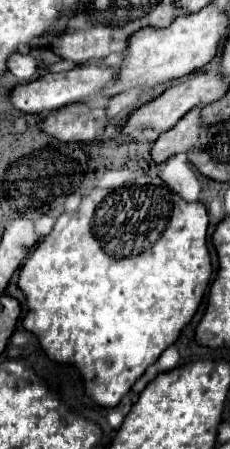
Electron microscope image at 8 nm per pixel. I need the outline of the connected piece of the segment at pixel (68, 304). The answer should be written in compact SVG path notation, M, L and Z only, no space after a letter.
M149 184L149 186L121 186L115 190L107 190L107 188L95 188L91 194L87 194L81 200L79 210L75 212L65 212L57 218L53 230L49 236L45 236L37 248L31 250L29 258L25 260L25 264L21 266L19 272L19 288L25 292L27 296L27 314L23 318L23 328L39 334L41 346L47 352L47 356L51 360L57 362L71 362L75 364L83 378L85 378L85 390L87 394L101 406L117 406L117 402L131 390L131 386L145 374L145 370L155 364L155 360L161 356L161 352L165 348L169 348L181 334L181 330L189 324L189 320L193 318L193 314L197 312L205 288L211 280L213 274L213 266L211 266L211 254L207 248L207 226L209 226L209 218L207 218L207 208L201 202L185 202L177 192L169 190L165 184Z

